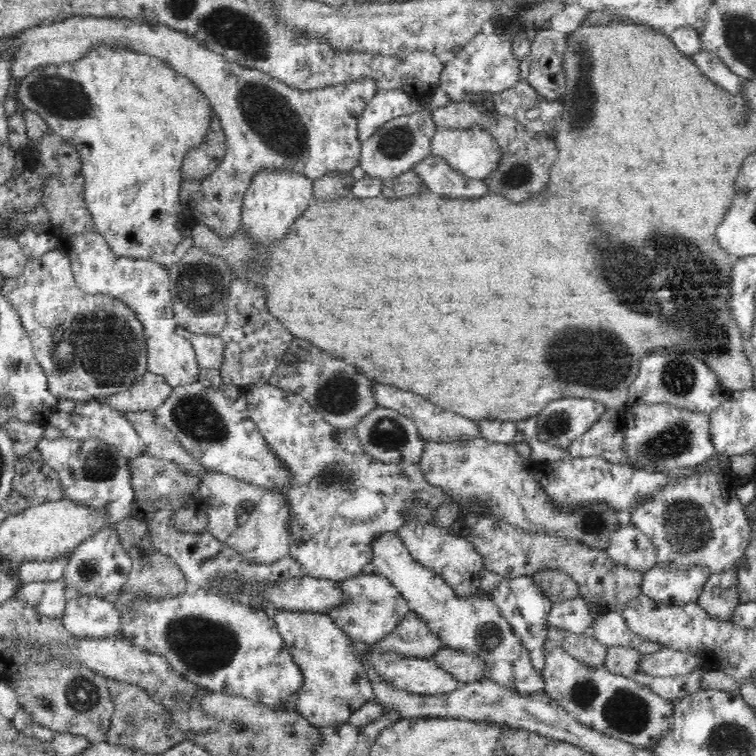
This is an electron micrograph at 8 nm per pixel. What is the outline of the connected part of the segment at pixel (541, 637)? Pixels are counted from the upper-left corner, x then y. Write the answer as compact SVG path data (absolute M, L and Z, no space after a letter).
M507 573L506 576L503 576L499 587L489 594L497 601L506 620L510 621L521 639L524 640L525 645L530 649L534 666L541 671L546 658L545 644L549 640L549 630L552 628L550 613L553 611L554 603L539 587L534 577L528 575L514 577Z

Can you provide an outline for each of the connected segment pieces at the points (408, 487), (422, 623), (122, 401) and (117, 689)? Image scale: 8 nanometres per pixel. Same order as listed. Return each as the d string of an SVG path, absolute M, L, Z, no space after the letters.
M270 384L254 385L242 389L250 417L264 432L265 439L280 452L296 472L296 483L282 491L293 505L290 515L290 555L302 569L304 575L312 578L345 581L356 578L362 567L372 563L371 537L386 529L397 530L398 510L406 504L408 492L425 489L430 492L434 505L440 505L447 498L438 487L433 487L422 474L421 466L378 462L365 449L354 428L336 429L322 414L315 412L312 404L298 393Z
M411 609L380 643L382 647L401 653L401 656L420 657L433 657L445 646L442 637L433 631L432 624Z
M148 371L138 378L134 386L126 392L103 398L118 411L126 414L129 411L156 411L173 393L174 386L170 386L164 376Z
M110 678L107 679L107 684L115 704L107 740L114 741L114 744L138 748L142 753L164 753L167 748L182 742L183 734L178 730L170 710L164 703L150 696L147 689L138 682Z

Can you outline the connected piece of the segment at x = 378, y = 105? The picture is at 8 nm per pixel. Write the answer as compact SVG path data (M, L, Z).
M404 88L378 90L377 95L366 105L359 120L359 136L364 142L368 136L396 116L406 116L418 107L418 103Z

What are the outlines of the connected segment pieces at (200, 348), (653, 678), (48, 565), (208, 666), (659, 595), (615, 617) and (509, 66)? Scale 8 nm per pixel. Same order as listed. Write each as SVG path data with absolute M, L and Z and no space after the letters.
M178 328L180 337L187 339L194 348L202 369L220 369L224 361L224 342L221 335L192 335L184 328Z
M640 671L636 676L633 676L633 679L641 681L642 684L648 684L660 696L675 700L699 689L700 674L702 671L686 676L658 676Z
M68 550L62 556L56 556L52 560L32 560L25 561L20 566L20 579L26 582L42 582L48 580L58 580L64 577L68 564L70 564L71 556L76 550Z
M123 585L122 588L114 588L110 592L100 591L99 594L120 611L119 637L166 659L172 670L187 681L199 687L243 696L255 703L269 705L277 711L295 710L298 690L302 686L302 673L284 646L274 618L270 618L264 611L256 611L234 598L202 589L167 593L166 596L149 596L148 592L133 592L128 585Z
M660 561L643 572L642 593L654 600L664 600L667 605L688 604L699 600L712 574L709 564Z
M621 609L608 612L593 636L608 647L628 647L639 650L644 655L654 654L661 649L661 645L644 640L632 632Z
M490 32L476 35L465 44L461 55L443 67L439 79L439 86L454 101L468 100L466 94L488 91L490 93L502 92L508 87L521 82L521 59L513 51L512 36L506 32Z

